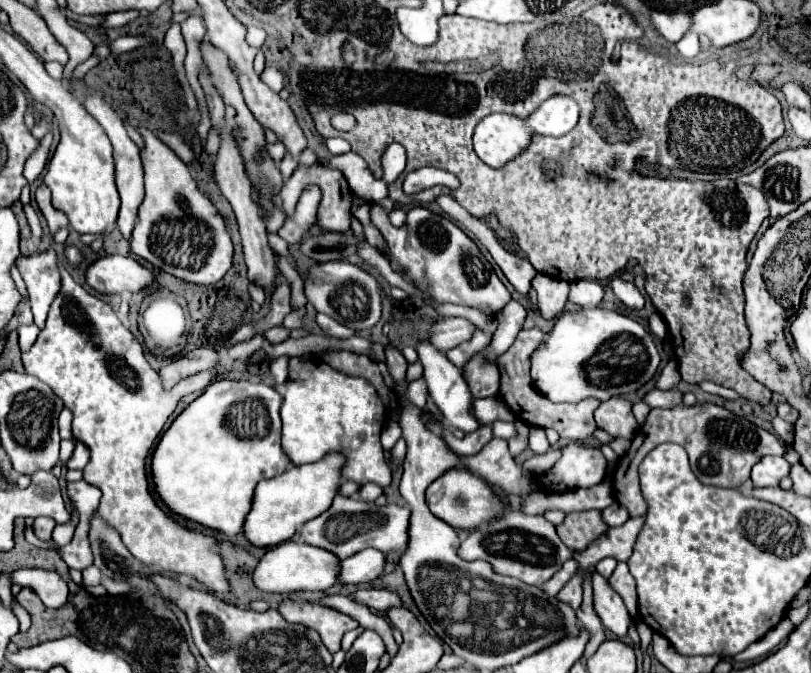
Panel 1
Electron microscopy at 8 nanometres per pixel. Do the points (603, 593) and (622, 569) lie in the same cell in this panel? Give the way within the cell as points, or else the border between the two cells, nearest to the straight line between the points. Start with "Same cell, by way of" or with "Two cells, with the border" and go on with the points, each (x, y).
Two cells, with the border (607, 578), (607, 582), (612, 586), (612, 589), (624, 600), (624, 605), (628, 608), (633, 621)

